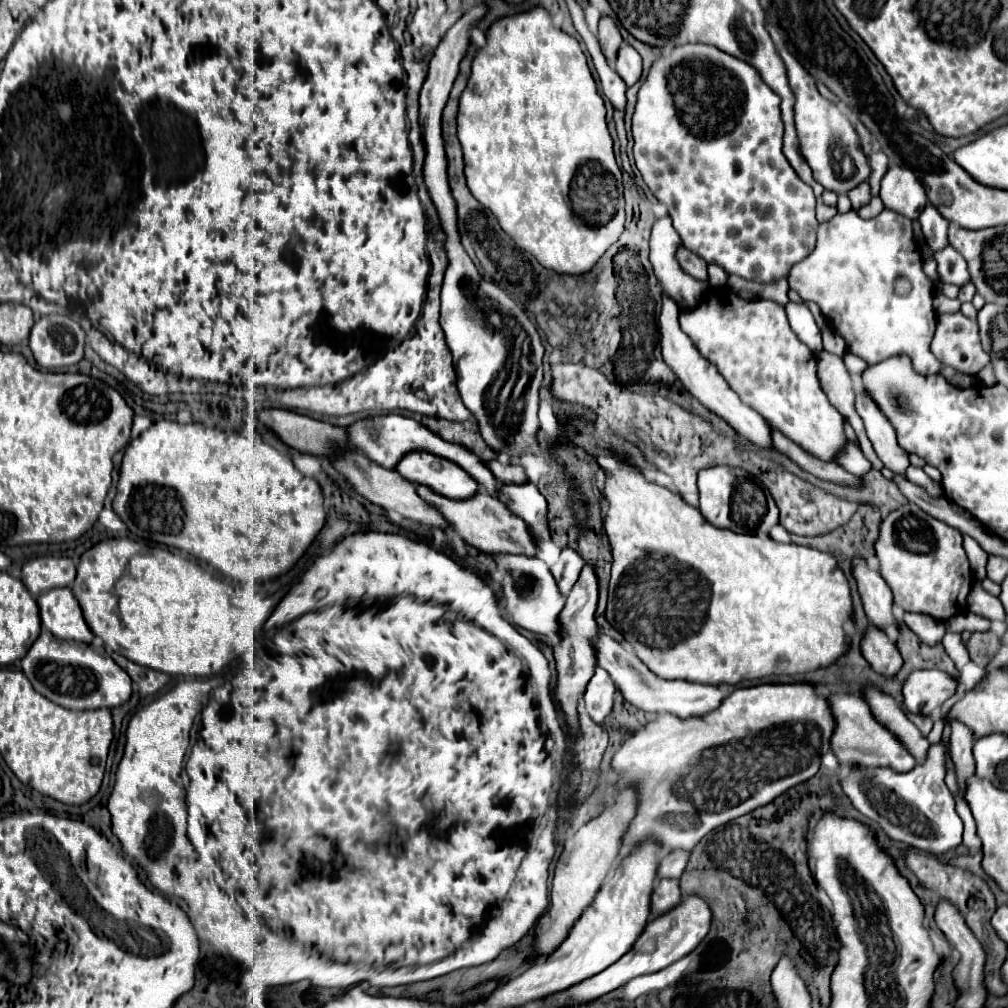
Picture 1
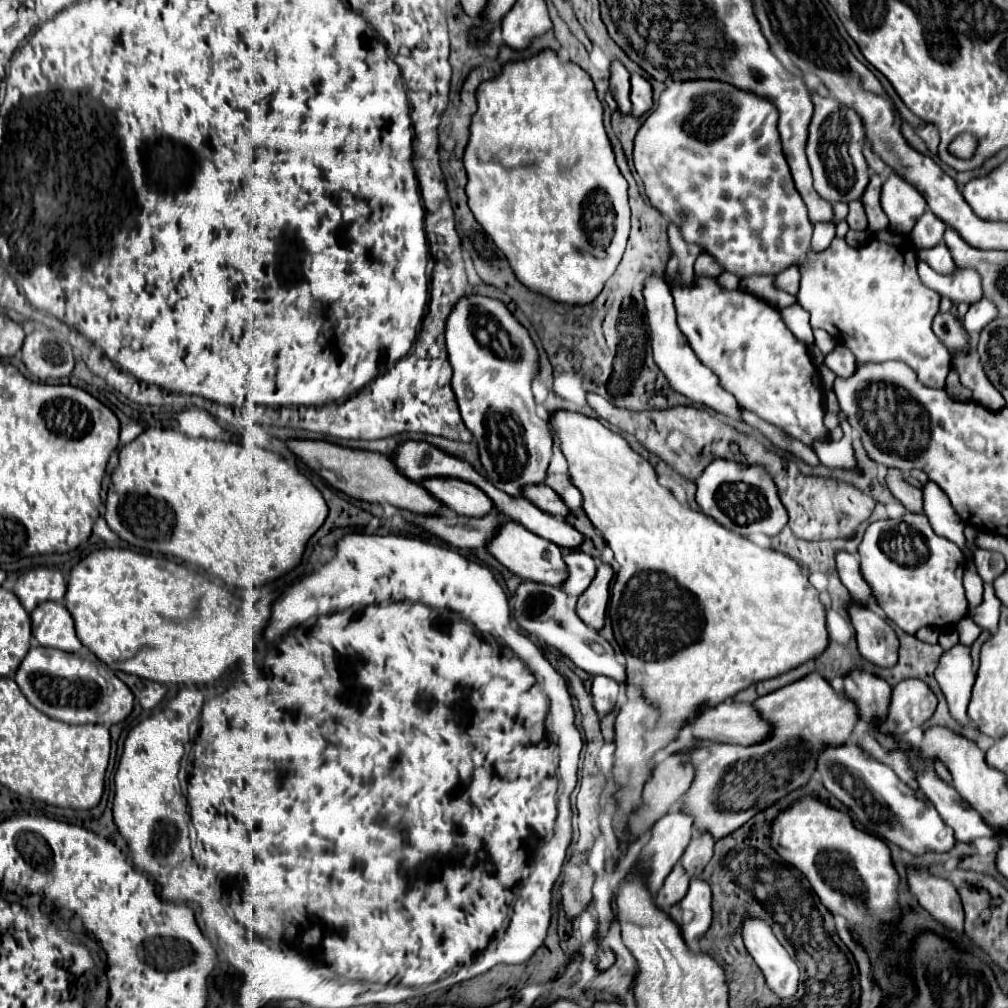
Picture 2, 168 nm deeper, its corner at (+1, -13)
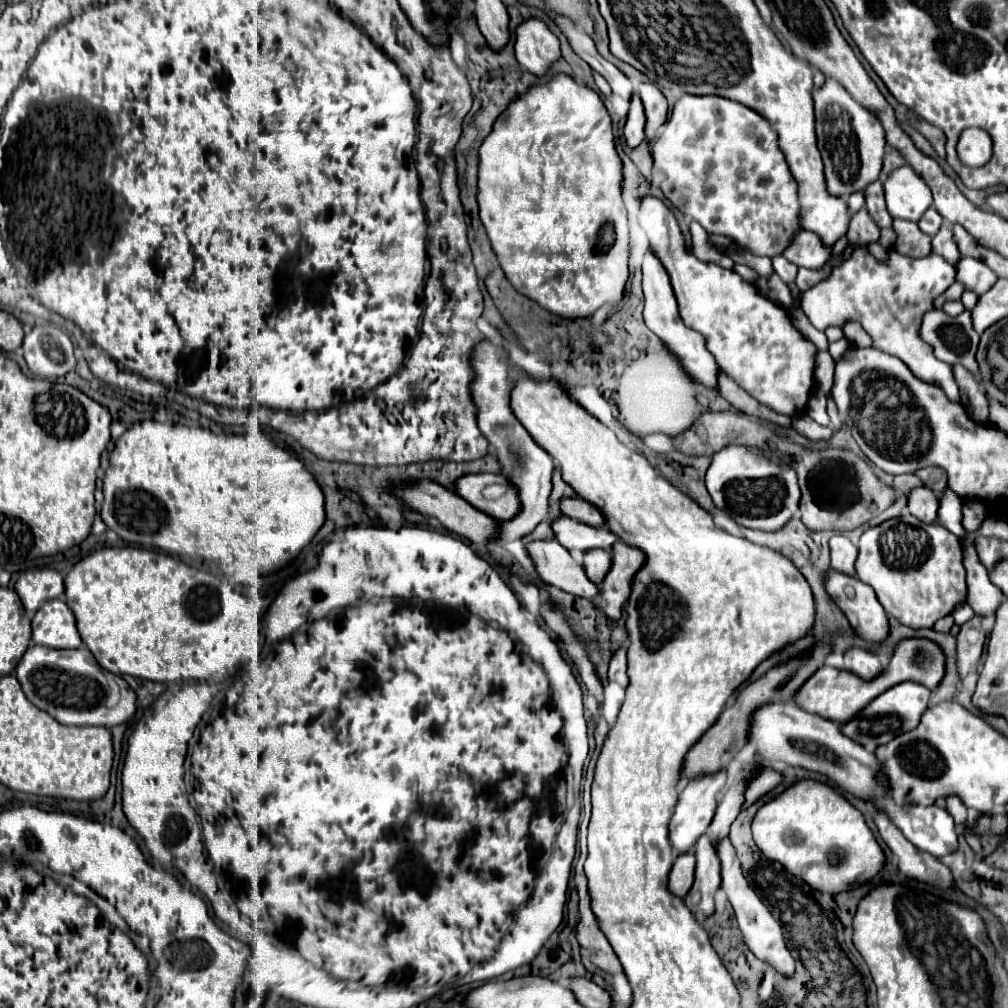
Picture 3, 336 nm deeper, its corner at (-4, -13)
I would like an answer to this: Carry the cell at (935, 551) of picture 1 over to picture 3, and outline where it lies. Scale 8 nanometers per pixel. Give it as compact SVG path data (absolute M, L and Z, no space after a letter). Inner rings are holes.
M913 515L889 519L877 527L869 527L867 531L863 531L859 539L859 557L855 563L855 571L863 583L873 587L887 615L895 617L897 621L913 629L933 627L937 619L949 615L955 609L955 605L967 599L961 541L951 531L947 531L943 525L937 525L937 523L921 525Z

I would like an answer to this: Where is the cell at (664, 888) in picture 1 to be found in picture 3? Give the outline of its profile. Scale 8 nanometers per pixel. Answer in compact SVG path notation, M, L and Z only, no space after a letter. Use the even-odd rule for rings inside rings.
M691 851L677 855L675 865L669 873L671 893L675 893L677 897L685 897L693 885L693 873L695 873L695 855Z

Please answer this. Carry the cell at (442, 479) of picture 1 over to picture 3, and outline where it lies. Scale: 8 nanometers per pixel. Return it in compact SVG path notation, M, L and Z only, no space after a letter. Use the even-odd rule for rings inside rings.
M477 473L457 479L457 493L497 521L513 519L519 513L519 495L511 481L495 473Z

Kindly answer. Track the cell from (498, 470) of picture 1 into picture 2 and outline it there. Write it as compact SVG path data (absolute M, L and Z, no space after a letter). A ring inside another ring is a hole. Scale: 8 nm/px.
M544 483L540 485L530 485L522 489L522 495L532 501L538 509L550 513L550 515L568 515L568 507L566 503L558 497L558 493L554 493L550 487L546 487Z

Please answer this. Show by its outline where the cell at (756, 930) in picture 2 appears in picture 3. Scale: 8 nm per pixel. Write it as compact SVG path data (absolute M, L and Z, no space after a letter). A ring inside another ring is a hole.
M729 837L717 841L715 845L717 853L719 853L719 859L721 859L721 887L723 891L727 893L727 899L731 901L733 909L735 909L735 915L737 915L737 921L739 921L739 929L743 931L743 937L745 937L745 943L747 947L761 959L761 961L767 961L771 967L775 967L781 975L789 977L793 975L795 971L795 961L791 957L791 951L787 949L785 945L785 939L783 939L783 931L781 931L781 925L773 919L769 907L757 897L757 893L753 891L753 887L749 885L749 881L745 879L745 875L741 873L741 863L735 855L735 847L731 845Z

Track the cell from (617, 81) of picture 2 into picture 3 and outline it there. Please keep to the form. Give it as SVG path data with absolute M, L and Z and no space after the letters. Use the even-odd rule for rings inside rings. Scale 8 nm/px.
M635 95L631 99L631 109L629 109L629 119L625 123L625 141L631 149L639 147L645 141L645 113L641 99Z

